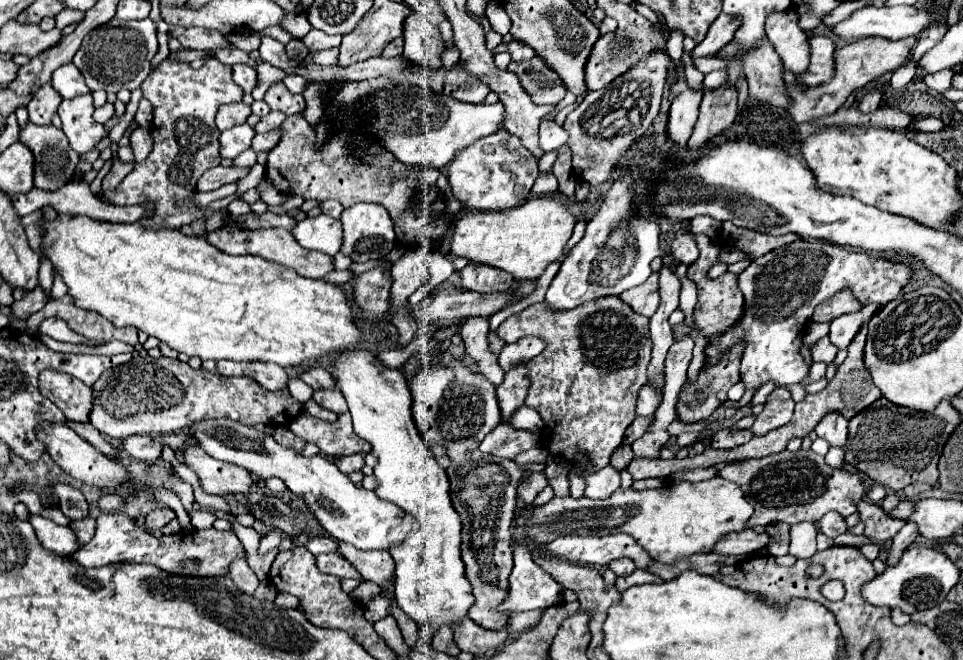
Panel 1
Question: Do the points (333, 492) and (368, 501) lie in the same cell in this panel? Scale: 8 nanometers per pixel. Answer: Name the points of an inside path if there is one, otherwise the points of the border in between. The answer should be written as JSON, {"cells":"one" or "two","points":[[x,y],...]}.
{"cells":"one","points":[[351,501]]}

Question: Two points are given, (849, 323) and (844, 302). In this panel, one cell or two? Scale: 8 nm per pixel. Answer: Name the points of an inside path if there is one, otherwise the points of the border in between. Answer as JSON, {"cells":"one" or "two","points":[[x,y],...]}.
{"cells":"two","points":[[831,322],[832,320],[834,320],[834,318],[838,318],[838,316],[843,316],[844,314],[860,311],[861,307]]}

